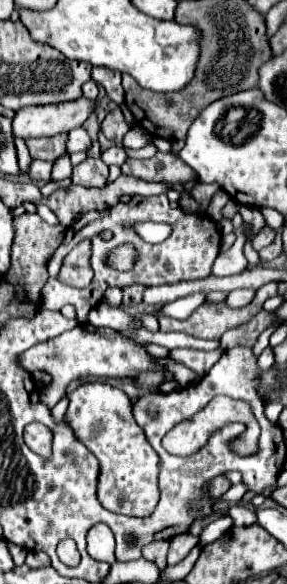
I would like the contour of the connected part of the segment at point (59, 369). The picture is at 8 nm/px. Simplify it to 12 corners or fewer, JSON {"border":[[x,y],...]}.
{"border":[[77,325],[17,357],[47,371],[40,393],[55,407],[81,377],[159,369],[119,333]]}

